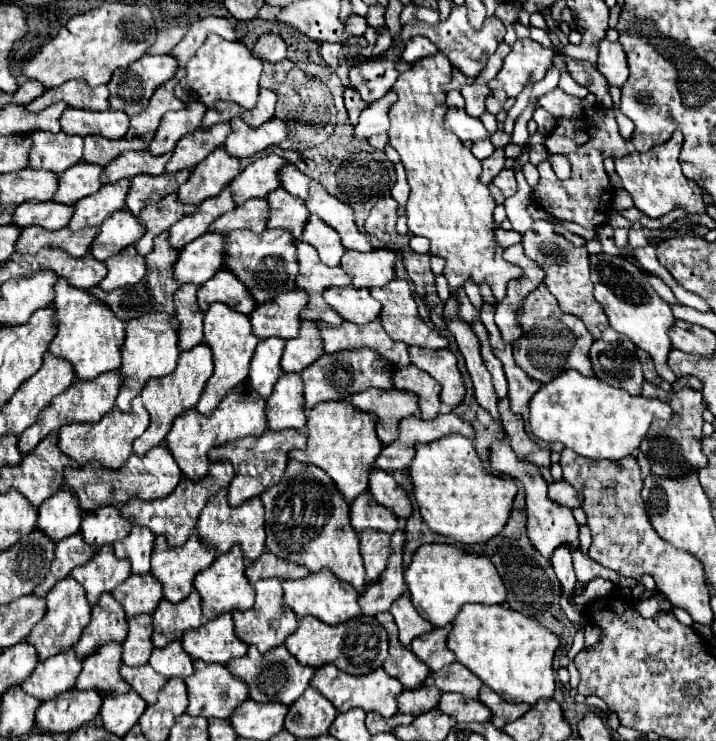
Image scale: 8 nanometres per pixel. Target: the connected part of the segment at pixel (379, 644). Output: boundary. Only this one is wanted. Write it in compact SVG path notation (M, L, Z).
M309 615L299 621L297 631L287 637L285 647L301 665L317 669L325 663L331 663L349 675L367 675L383 667L387 659L387 631L377 623L375 617L359 615L341 625L325 625Z

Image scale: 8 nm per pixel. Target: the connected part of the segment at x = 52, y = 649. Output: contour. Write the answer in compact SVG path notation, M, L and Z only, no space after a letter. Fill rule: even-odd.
M65 577L63 581L59 581L47 593L45 599L47 599L47 613L35 625L35 629L31 629L29 637L25 639L29 645L33 645L37 649L39 661L45 661L45 659L57 655L59 651L73 647L75 641L79 641L83 629L89 625L89 619L91 619L91 605L85 599L83 587L75 579L71 579L71 577Z

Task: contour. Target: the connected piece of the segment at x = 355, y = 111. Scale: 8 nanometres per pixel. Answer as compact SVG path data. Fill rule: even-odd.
M347 87L347 89L343 91L343 99L345 99L345 109L347 109L347 113L349 113L349 121L355 125L359 113L367 107L367 103L365 103L365 101L359 97L359 93L355 93L355 89L351 89L351 87Z

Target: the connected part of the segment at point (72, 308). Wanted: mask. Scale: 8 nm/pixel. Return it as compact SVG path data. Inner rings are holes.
M59 279L55 283L55 299L51 303L57 321L57 333L49 343L49 353L63 357L73 365L75 379L87 381L95 379L105 371L115 371L121 365L121 345L123 345L123 323L105 307L95 301L87 291L71 289L67 281Z

